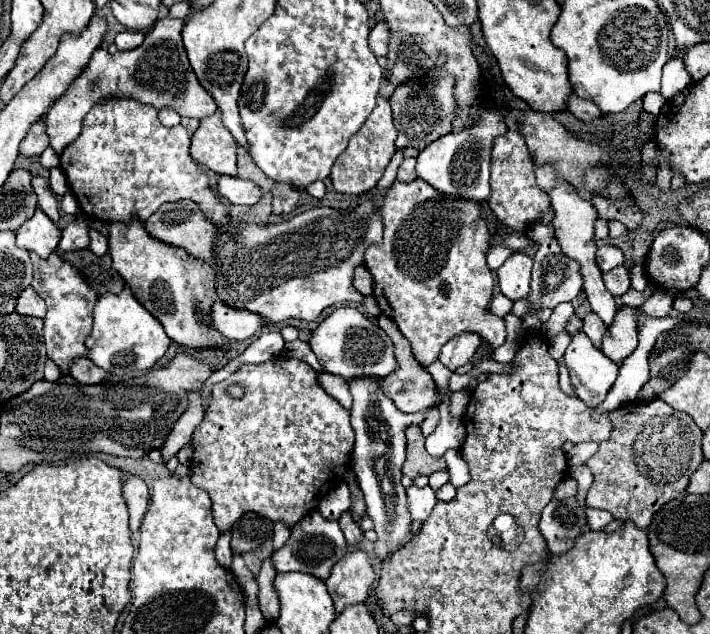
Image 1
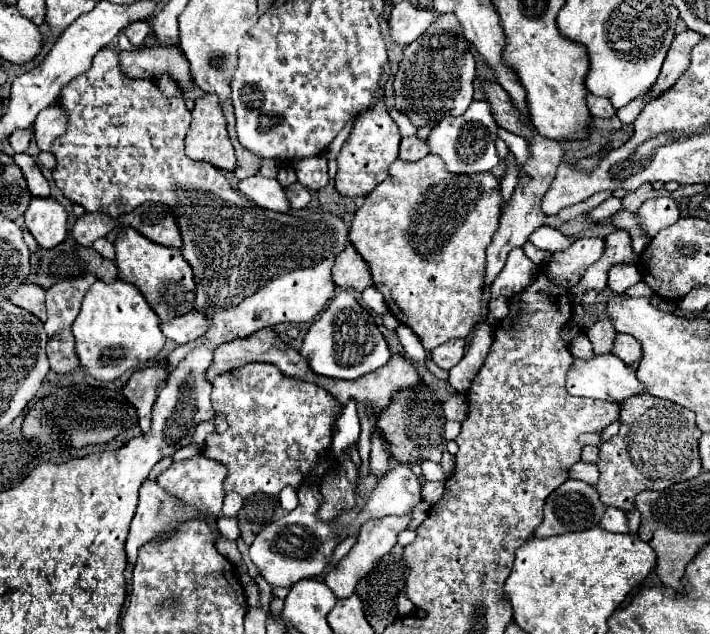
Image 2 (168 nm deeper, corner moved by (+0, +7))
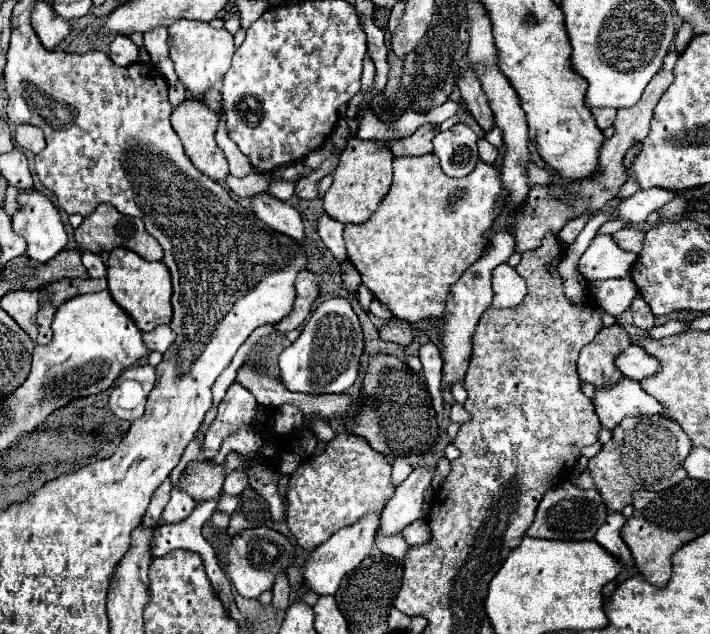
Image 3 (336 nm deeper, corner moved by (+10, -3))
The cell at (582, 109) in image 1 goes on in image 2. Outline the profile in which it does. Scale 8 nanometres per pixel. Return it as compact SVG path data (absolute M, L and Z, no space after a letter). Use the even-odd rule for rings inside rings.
M588 94L586 98L588 102L588 110L592 116L600 116L600 118L612 118L616 114L616 108L610 104L608 98L600 98L594 94Z

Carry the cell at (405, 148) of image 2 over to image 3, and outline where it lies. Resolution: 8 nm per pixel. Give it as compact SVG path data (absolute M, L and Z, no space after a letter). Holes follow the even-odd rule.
M424 124L422 128L418 128L410 138L400 140L398 144L394 144L394 156L424 156L432 152L432 138L436 136L438 128L434 124Z

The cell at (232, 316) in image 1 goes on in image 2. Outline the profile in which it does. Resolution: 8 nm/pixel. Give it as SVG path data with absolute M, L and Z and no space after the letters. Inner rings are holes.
M196 310L160 324L164 336L174 340L176 344L186 344L200 338L206 328L208 328L208 318L204 318L204 314L196 314Z

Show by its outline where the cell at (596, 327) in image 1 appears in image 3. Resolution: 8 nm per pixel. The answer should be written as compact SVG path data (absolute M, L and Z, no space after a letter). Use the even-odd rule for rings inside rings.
M614 324L610 328L600 328L596 338L586 344L578 356L576 366L580 380L594 386L608 386L620 380L622 372L614 366L614 358L630 344L630 336L622 326Z

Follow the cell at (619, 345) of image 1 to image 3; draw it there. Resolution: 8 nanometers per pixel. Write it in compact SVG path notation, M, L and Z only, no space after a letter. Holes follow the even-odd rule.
M630 344L630 348L626 348L626 352L618 354L616 368L630 380L638 382L646 376L652 376L658 370L658 362L652 356L648 356L640 346Z

